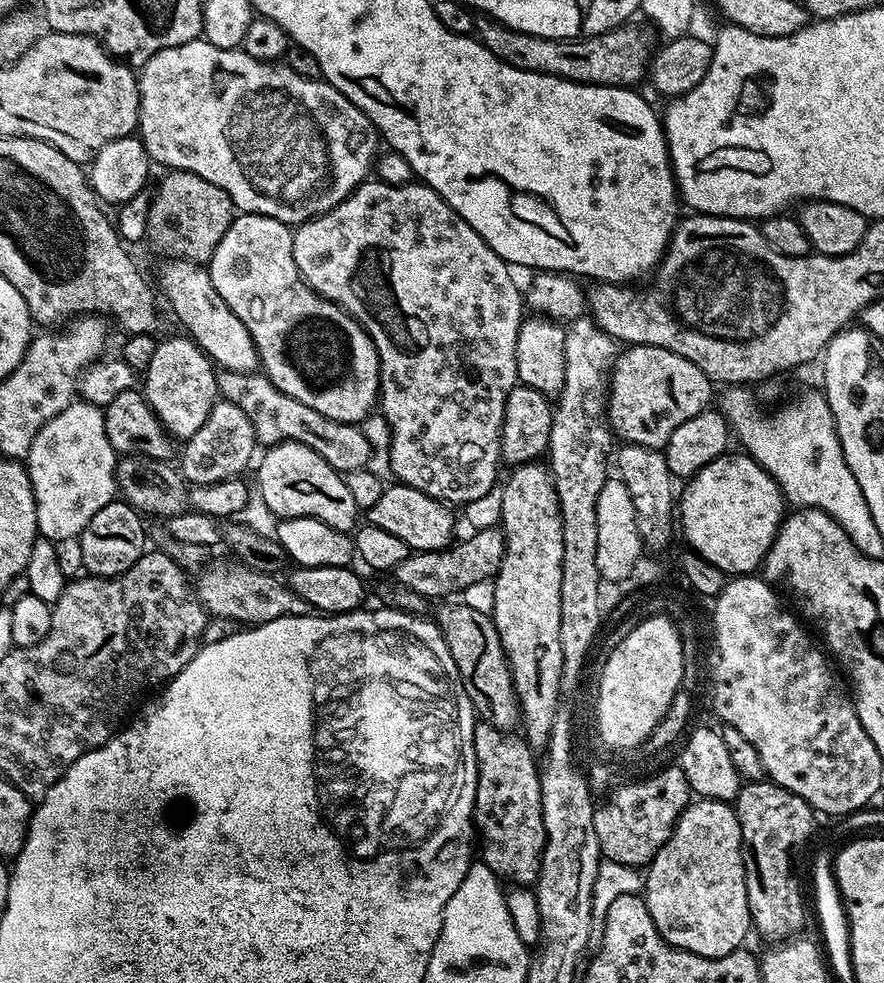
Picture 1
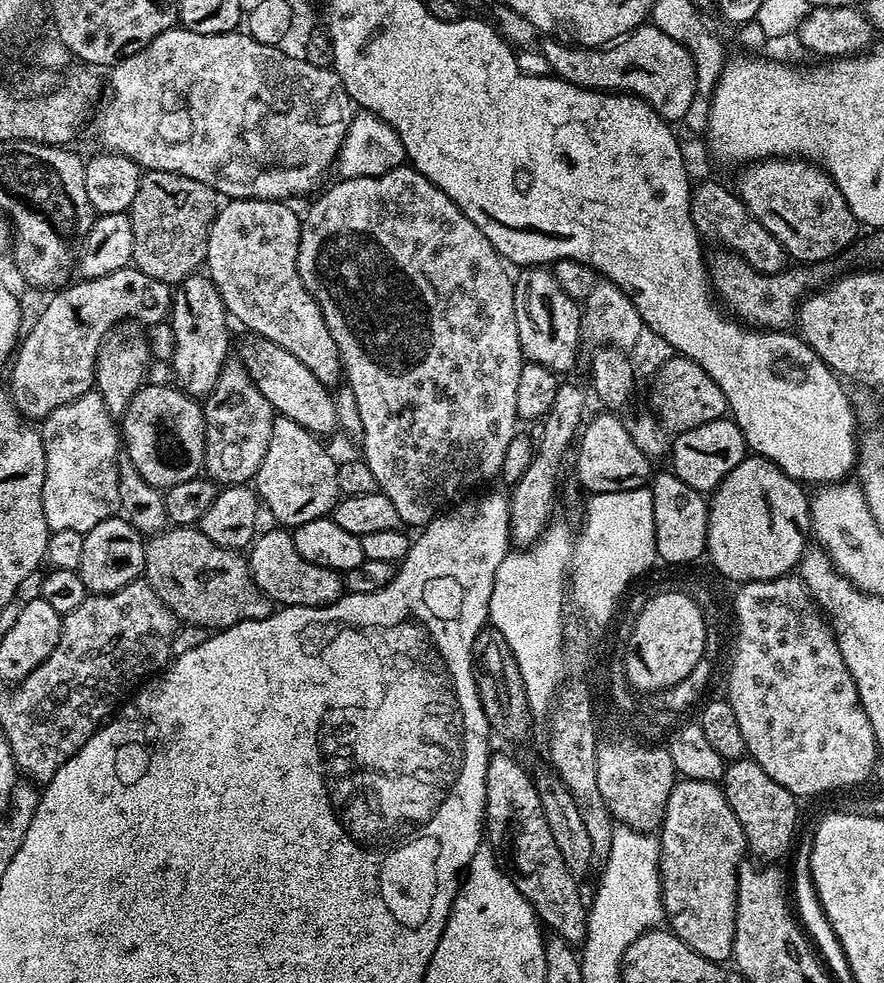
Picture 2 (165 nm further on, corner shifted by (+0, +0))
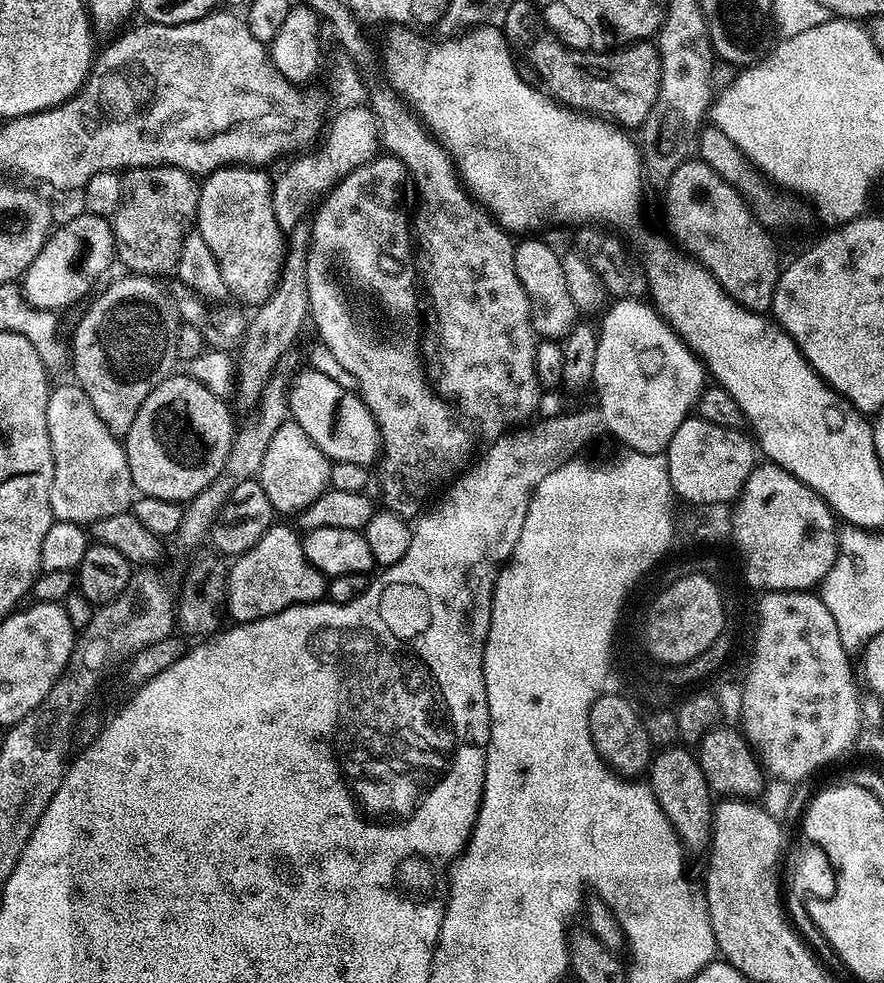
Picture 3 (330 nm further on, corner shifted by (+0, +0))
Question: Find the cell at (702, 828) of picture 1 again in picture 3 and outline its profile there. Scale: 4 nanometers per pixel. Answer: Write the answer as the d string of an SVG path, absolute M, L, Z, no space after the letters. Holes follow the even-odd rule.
M668 746L657 751L650 765L650 787L664 811L664 817L680 836L681 845L685 849L707 849L712 839L714 793L702 774L699 759L687 751L691 752L684 746Z

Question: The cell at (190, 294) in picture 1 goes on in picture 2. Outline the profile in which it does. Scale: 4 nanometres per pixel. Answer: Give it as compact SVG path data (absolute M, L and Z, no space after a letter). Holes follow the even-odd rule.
M263 338L255 342L257 344L241 346L240 356L244 359L241 360L242 367L252 376L258 390L262 390L266 402L270 402L273 410L285 420L298 422L298 426L310 433L335 433L338 428L335 402L329 385L318 382L318 378L314 378L314 374L310 374L310 370L306 370L306 366L302 366L302 362L294 358L294 354L290 354L290 350L282 350L282 346Z

